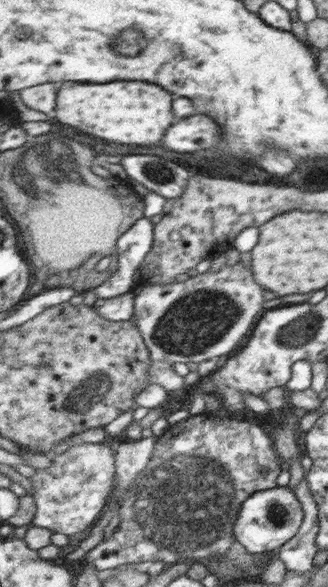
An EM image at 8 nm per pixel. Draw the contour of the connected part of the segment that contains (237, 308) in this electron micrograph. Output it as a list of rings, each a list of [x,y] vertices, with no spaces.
[[[237,262],[232,266],[223,265],[218,271],[201,274],[191,273],[191,276],[182,282],[153,284],[146,286],[141,292],[136,293],[134,321],[140,328],[147,348],[151,351],[151,366],[149,378],[146,384],[157,383],[163,385],[169,392],[181,390],[188,379],[179,376],[173,370],[175,362],[201,362],[211,358],[227,358],[243,336],[247,336],[257,320],[257,314],[263,312],[265,304],[265,288],[255,282],[253,270],[245,266],[243,262]]]

